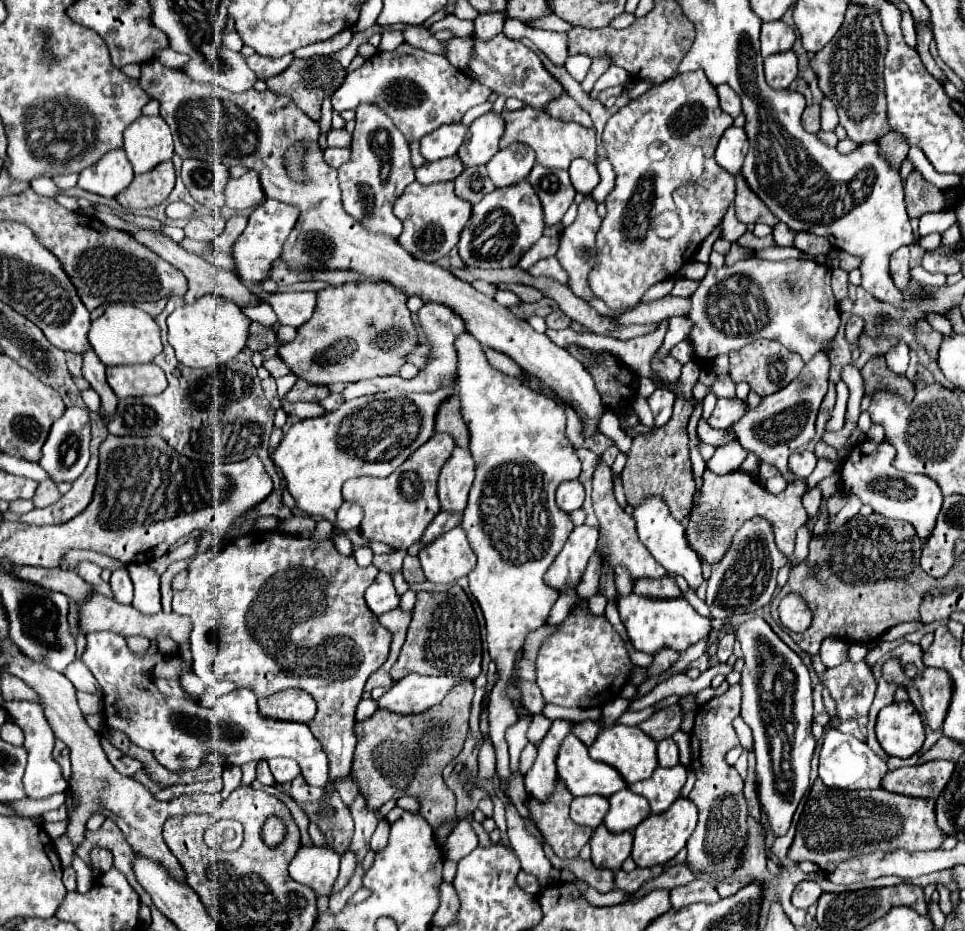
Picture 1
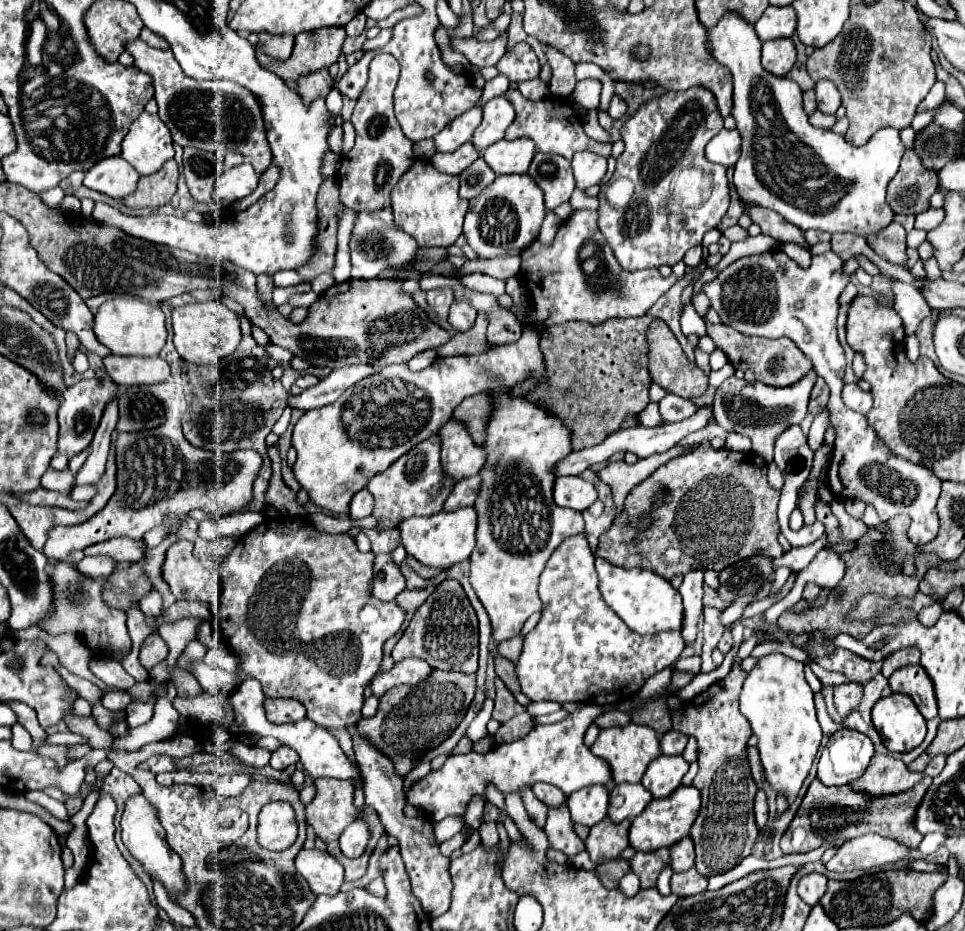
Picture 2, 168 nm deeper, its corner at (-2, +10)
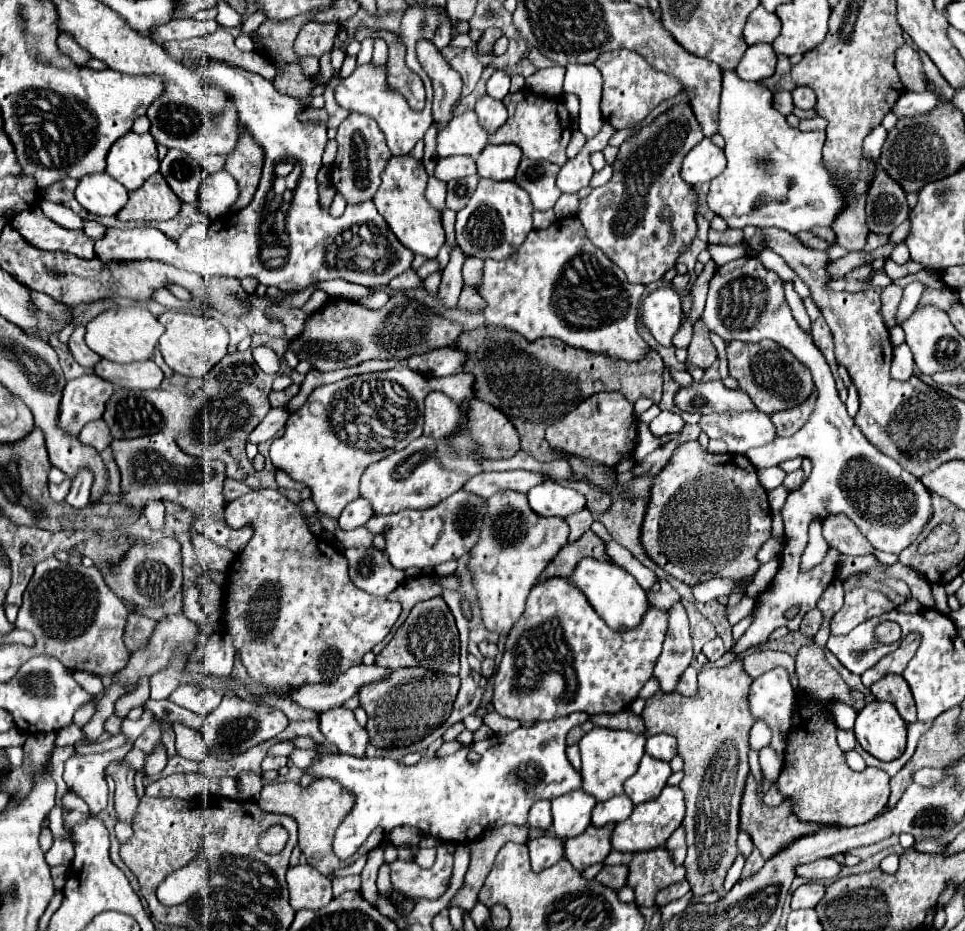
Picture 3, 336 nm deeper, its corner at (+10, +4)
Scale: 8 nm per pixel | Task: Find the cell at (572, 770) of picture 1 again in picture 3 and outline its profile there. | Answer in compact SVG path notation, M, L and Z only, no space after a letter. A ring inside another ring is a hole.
M571 713L561 719L543 721L531 727L521 727L517 731L511 731L507 735L491 735L483 741L473 741L469 747L461 747L457 753L447 757L427 757L423 755L421 761L413 767L407 767L393 759L359 759L351 755L329 755L321 753L313 767L309 767L305 773L311 773L315 777L331 777L337 779L345 791L355 795L355 805L351 813L345 817L345 821L339 825L335 835L335 855L337 857L351 857L359 845L367 839L367 835L375 827L383 827L385 831L391 831L399 825L413 825L421 833L437 837L445 843L469 843L473 841L481 831L501 827L501 825L529 825L527 813L531 805L539 799L555 799L559 795L565 795L569 791L581 789L581 775L569 765L565 755L565 737L575 725L583 725L589 719L587 713ZM473 749L481 755L481 761L471 765L467 761L467 753Z

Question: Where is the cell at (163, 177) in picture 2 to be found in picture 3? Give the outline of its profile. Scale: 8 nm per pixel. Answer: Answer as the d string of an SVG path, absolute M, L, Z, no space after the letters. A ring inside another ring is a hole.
M161 173L149 177L141 189L129 193L127 205L117 213L121 221L169 221L181 211L179 197Z

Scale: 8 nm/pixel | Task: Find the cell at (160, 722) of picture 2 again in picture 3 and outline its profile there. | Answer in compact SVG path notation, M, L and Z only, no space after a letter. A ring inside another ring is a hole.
M67 793L67 795L63 797L63 807L65 807L65 809L77 809L77 811L87 813L87 803L85 803L83 799L79 799L77 795L73 795L73 793Z

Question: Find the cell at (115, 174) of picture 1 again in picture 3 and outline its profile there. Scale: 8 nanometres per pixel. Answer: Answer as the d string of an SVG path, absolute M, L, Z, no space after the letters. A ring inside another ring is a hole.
M95 173L79 181L75 199L91 215L117 215L127 203L127 189L111 175Z

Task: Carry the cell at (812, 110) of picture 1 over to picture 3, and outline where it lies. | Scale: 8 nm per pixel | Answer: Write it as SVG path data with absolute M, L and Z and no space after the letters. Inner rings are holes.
M777 91L773 95L773 105L779 113L783 115L789 115L793 111L793 99L791 99L791 93L789 91Z

